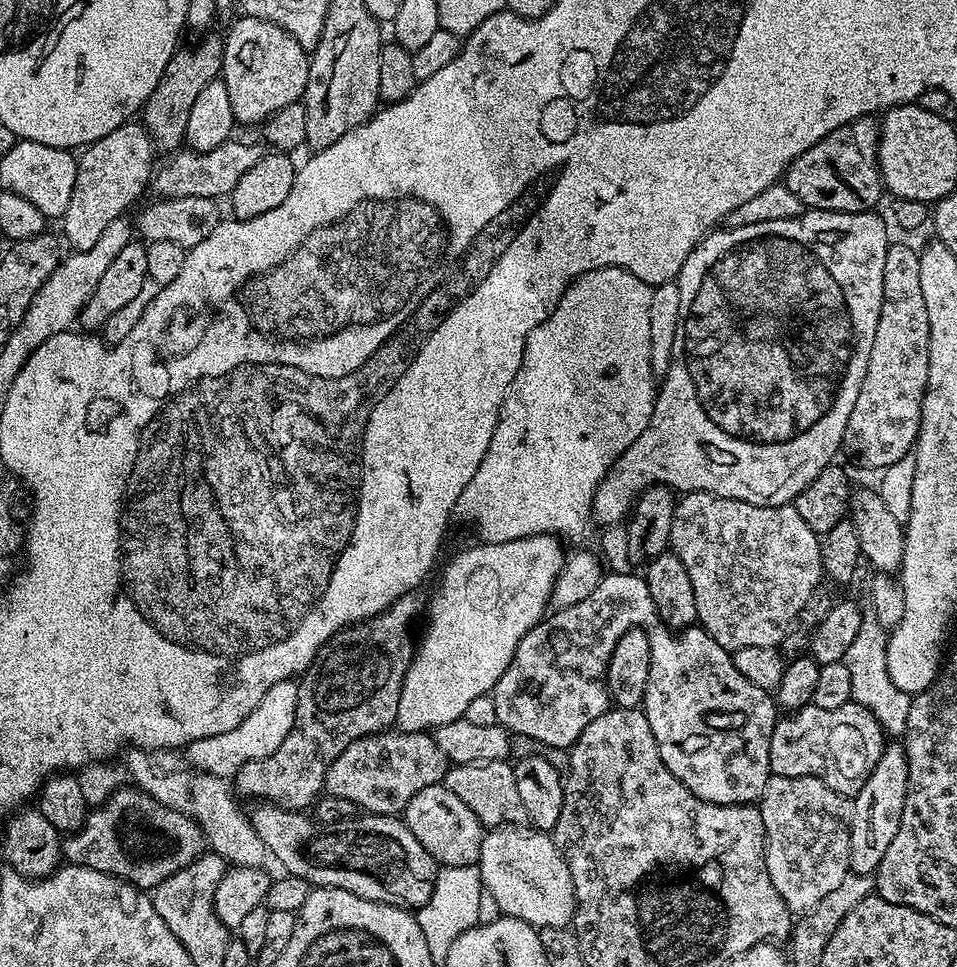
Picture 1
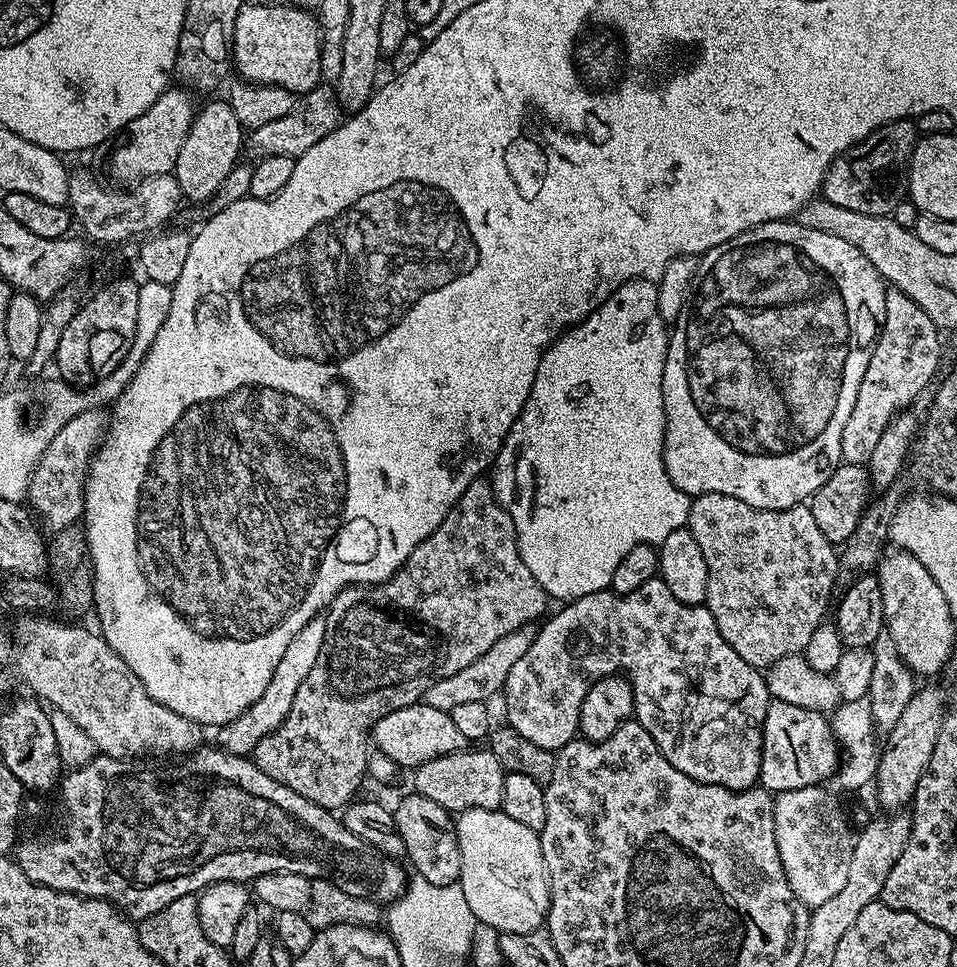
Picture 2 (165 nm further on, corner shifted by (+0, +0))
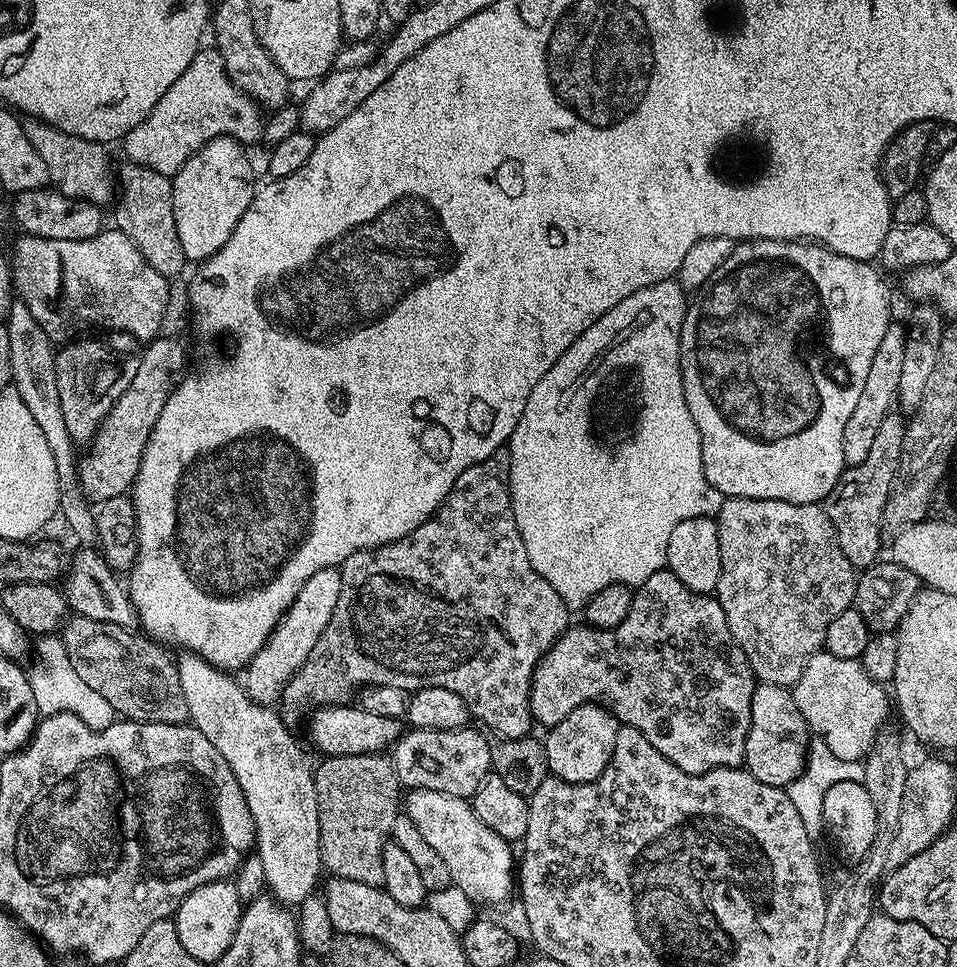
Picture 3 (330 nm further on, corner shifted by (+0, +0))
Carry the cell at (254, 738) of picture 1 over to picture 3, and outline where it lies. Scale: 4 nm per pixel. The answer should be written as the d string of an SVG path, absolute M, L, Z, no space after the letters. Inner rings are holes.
M339 567L320 570L306 582L306 586L302 586L302 590L298 590L294 602L276 623L276 629L268 635L262 650L258 650L258 654L254 654L254 658L248 663L248 677L243 678L242 684L251 700L265 706L275 705L279 701L290 678L294 678L302 662L306 662L310 650L314 650L318 638L322 638L326 622L330 622L330 614L334 614L334 606L338 606L338 594L341 590Z

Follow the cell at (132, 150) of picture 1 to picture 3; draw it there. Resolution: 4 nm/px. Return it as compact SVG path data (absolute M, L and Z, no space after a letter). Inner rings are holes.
M204 46L194 54L190 66L182 70L178 82L174 82L174 86L170 86L170 90L166 90L166 94L158 98L158 106L154 106L154 110L150 110L148 117L138 126L134 126L134 130L126 133L122 147L128 155L125 157L131 163L141 164L171 178L195 152L202 150L202 146L206 146L206 142L219 136L229 136L240 144L252 146L252 143L264 132L264 120L260 115L262 115L260 105L255 104L244 92L238 91L234 82L230 82L220 51L214 46Z

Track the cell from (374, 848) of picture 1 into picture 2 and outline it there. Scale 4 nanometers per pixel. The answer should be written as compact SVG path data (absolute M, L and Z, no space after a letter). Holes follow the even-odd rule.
M208 747L197 748L179 762L153 762L148 758L119 760L113 756L98 754L86 766L71 769L61 779L54 795L48 798L53 800L32 798L25 803L14 849L14 863L26 874L26 878L30 878L36 884L46 886L50 890L69 892L75 896L87 896L90 900L107 900L109 904L116 905L125 917L136 922L145 920L150 914L158 914L158 910L162 910L162 906L170 906L174 898L199 894L211 884L235 880L253 882L271 872L302 874L311 881L328 880L334 886L338 886L338 890L346 890L346 894L354 898L369 900L381 906L392 904L403 895L406 875L404 876L405 865L400 860L391 860L374 846L362 842L362 838L358 838L358 834L352 834L329 809L302 798L302 794L294 794L290 786L282 786L282 782L274 782L274 778L262 774L262 770L258 770L258 766L248 756L235 756L219 747Z

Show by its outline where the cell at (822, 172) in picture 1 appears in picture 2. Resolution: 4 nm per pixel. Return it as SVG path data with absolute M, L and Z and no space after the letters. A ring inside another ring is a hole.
M911 119L892 120L889 124L874 130L865 140L852 148L847 148L842 155L834 158L834 162L830 162L822 185L823 199L834 202L834 206L846 206L846 210L858 210L858 214L891 216L894 206L906 199L908 163L917 139L917 125Z

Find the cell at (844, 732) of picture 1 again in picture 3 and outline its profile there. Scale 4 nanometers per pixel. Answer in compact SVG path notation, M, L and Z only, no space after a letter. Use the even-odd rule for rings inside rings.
M757 683L750 702L750 730L743 767L766 786L787 789L798 778L808 758L810 729L794 702L791 691L777 684Z

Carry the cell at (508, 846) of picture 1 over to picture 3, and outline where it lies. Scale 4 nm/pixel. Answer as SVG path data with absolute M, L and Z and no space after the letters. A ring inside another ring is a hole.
M413 788L403 797L403 815L418 826L422 838L446 862L453 885L474 902L500 904L514 892L513 845L488 829L474 814L471 803L450 794Z

